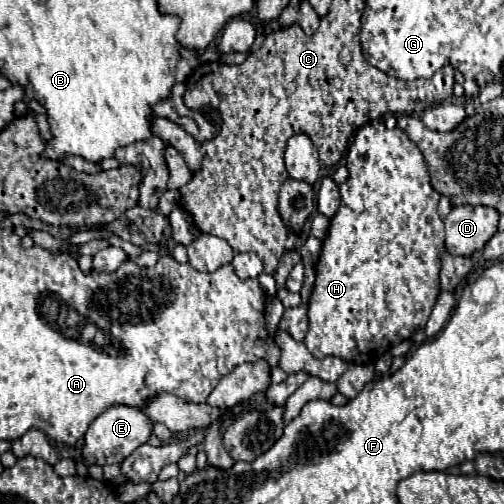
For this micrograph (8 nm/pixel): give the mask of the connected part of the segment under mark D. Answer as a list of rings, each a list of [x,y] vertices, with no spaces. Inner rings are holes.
[[[459,205],[445,217],[445,247],[451,255],[471,255],[497,233],[499,213],[493,207]]]

